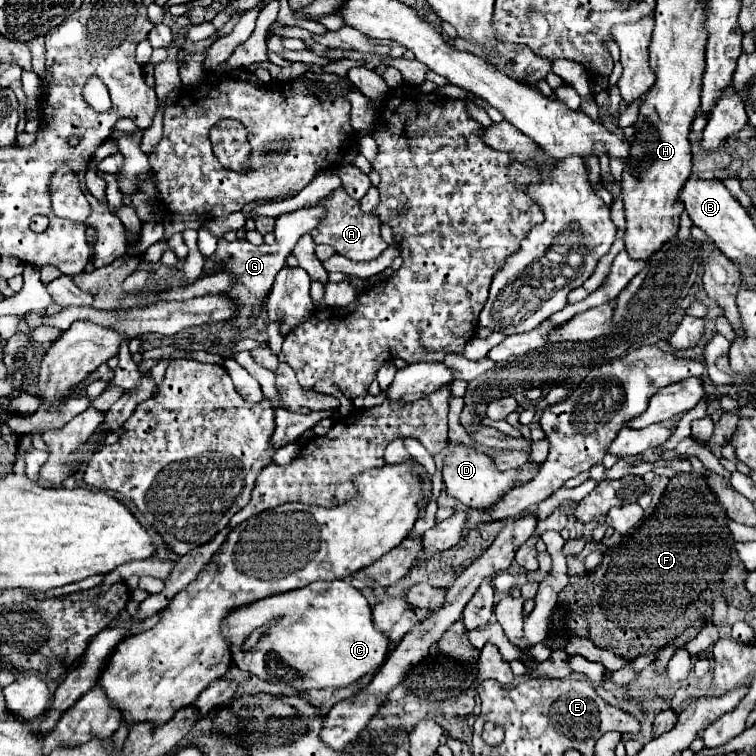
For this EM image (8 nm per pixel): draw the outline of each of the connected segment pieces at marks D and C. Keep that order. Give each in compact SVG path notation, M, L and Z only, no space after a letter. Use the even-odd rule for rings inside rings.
M457 446L455 450L447 452L443 460L443 482L447 486L447 494L457 498L467 508L491 508L505 492L511 490L511 484L515 484L519 470L507 470L499 472L489 456L485 456L481 450L471 450L465 446Z
M343 580L333 582L313 582L305 588L285 592L279 596L271 596L260 601L239 606L227 614L221 628L222 635L227 640L233 662L239 670L251 672L261 680L273 682L273 684L289 684L297 690L321 690L321 688L341 688L349 686L357 680L361 680L367 672L377 670L383 664L385 654L389 652L387 638L375 630L371 622L371 608L365 600L365 596L355 590L351 584ZM276 619L275 624L267 628L265 634L259 636L257 644L249 650L243 650L243 642L251 632L264 624Z

